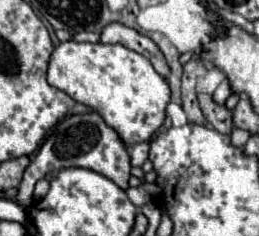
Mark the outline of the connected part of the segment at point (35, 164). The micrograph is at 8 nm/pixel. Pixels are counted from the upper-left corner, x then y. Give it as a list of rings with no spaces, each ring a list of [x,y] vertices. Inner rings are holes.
[[[84,113],[84,115],[70,115],[66,119],[62,119],[46,137],[46,141],[42,143],[40,151],[36,153],[36,157],[30,161],[30,165],[24,171],[24,177],[18,185],[18,193],[16,193],[16,203],[20,207],[28,207],[32,205],[32,191],[38,179],[42,179],[48,173],[60,171],[60,169],[68,169],[68,167],[84,167],[84,169],[92,169],[108,179],[112,179],[118,187],[128,189],[128,179],[130,179],[130,157],[128,157],[128,149],[122,143],[122,139],[118,137],[118,133],[114,129],[110,129],[102,117],[98,113]]]

